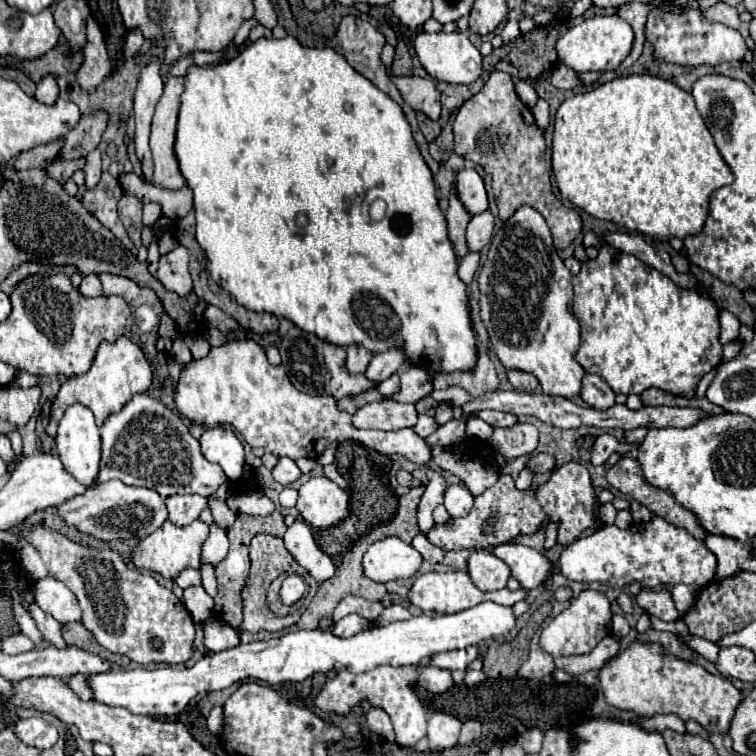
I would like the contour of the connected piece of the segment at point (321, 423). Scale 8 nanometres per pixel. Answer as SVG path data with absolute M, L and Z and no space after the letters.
M228 340L222 346L212 346L208 356L190 360L176 382L174 404L194 424L232 424L250 446L260 446L274 456L318 460L328 444L344 444L350 440L386 456L400 454L418 466L430 462L430 450L426 450L424 438L418 438L412 428L396 432L354 428L352 416L338 408L334 396L310 396L296 390L286 370L272 366L262 346L254 340Z

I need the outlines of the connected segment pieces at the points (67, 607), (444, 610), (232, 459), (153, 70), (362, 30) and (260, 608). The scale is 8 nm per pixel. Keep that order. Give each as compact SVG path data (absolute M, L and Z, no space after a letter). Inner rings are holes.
M42 578L34 586L36 604L46 612L52 614L60 624L78 622L80 620L80 606L74 592L54 578Z
M428 572L428 574L422 574L414 580L414 586L410 588L410 604L418 606L424 614L430 614L430 612L436 612L436 614L456 614L456 612L462 612L466 608L472 608L480 602L486 602L486 600L492 600L492 602L498 602L498 604L506 604L506 606L514 606L518 600L524 600L528 594L526 588L520 588L516 592L508 590L508 588L502 588L502 590L496 590L496 592L482 592L474 586L474 582L470 580L470 576L466 572Z
M206 428L198 442L204 458L220 464L232 482L244 474L244 448L230 428Z
M152 58L140 74L136 96L134 96L134 118L136 118L136 156L142 162L142 176L146 182L152 182L152 154L148 148L148 136L150 136L150 122L154 116L154 108L162 96L164 80L160 76L160 60Z
M344 16L342 18L342 22L340 22L340 26L338 26L338 32L336 32L336 36L328 42L330 44L330 48L334 48L336 52L340 52L344 58L346 58L346 62L356 70L356 72L360 72L360 74L364 74L372 84L376 84L384 94L388 94L400 108L402 108L402 112L404 112L404 116L406 116L406 120L410 122L410 126L412 126L412 134L414 134L414 140L416 140L416 144L418 144L418 148L420 148L420 154L424 156L424 160L426 160L426 164L428 164L428 168L436 174L438 172L438 162L428 154L428 142L426 142L426 138L422 136L422 132L420 132L420 128L418 128L418 122L416 122L416 112L410 108L410 106L406 106L406 102L402 100L402 96L398 94L398 90L396 90L396 86L392 84L392 80L388 78L388 70L382 66L382 62L380 62L380 52L382 52L382 48L384 48L384 44L386 44L386 40L384 40L384 36L370 24L370 22L366 22L366 20L362 20L362 18L358 18L358 16Z
M256 534L252 538L252 544L250 544L250 562L252 562L252 568L250 568L248 580L246 580L246 586L240 592L242 602L244 602L244 620L242 620L240 628L244 628L246 632L256 632L256 630L284 630L284 628L288 628L290 626L290 620L288 618L274 616L270 612L270 608L266 606L266 592L268 592L270 582L274 578L278 578L280 574L284 574L284 572L300 574L308 582L308 586L310 586L308 596L314 596L314 592L318 588L318 582L314 578L310 578L310 574L306 570L302 570L302 566L298 566L298 562L294 562L292 554L284 548L282 538L274 538L274 536L268 536L268 534Z

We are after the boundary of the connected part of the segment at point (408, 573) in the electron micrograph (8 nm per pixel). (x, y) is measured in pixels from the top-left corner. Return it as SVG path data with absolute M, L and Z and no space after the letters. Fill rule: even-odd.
M384 538L372 544L364 556L364 572L372 582L412 578L422 564L422 556L400 538Z

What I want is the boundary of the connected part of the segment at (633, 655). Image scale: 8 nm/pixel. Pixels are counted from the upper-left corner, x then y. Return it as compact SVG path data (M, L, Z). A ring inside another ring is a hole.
M634 642L628 650L614 656L600 670L600 684L610 706L632 710L642 718L656 714L676 714L684 722L696 720L704 730L726 734L738 704L742 702L740 690L724 676L706 672L700 664L684 662L674 656L662 654L660 644Z

